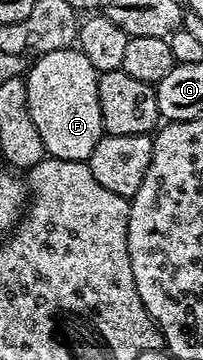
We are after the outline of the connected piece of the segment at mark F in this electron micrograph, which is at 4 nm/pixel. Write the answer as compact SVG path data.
M78 46L53 49L53 53L38 56L25 72L29 93L29 117L37 125L41 145L52 159L90 160L97 141L105 134L101 121L101 101L97 97L100 72Z

